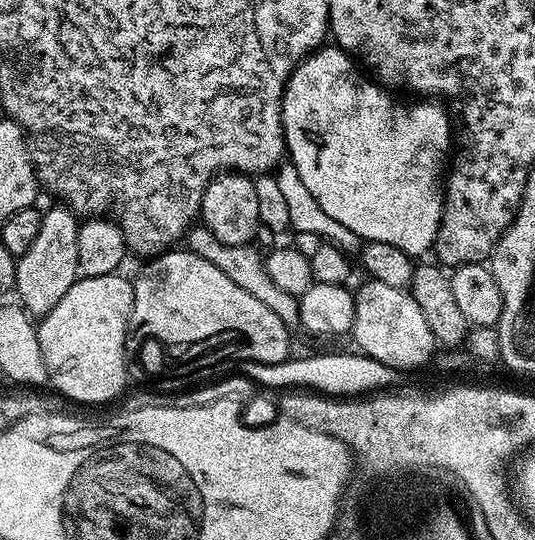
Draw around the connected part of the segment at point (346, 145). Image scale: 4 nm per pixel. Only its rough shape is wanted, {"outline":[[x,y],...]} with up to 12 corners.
{"outline":[[338,45],[283,93],[290,165],[362,240],[428,253],[441,111]]}

